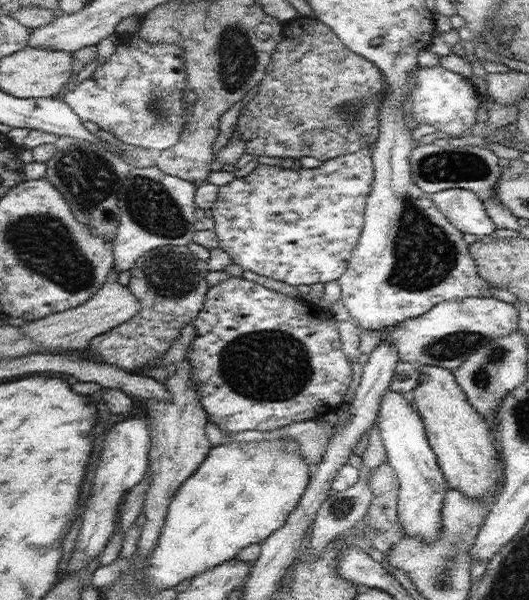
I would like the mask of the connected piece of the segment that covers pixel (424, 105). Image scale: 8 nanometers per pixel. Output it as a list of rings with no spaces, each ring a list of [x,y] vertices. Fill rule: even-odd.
[[[436,65],[419,69],[416,85],[407,91],[405,114],[411,115],[417,124],[431,124],[431,126],[437,127],[451,136],[459,136],[477,122],[475,118],[480,104],[478,93],[476,93],[470,78],[465,78],[462,74],[451,72],[441,65]]]

